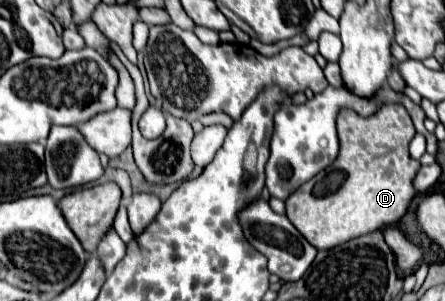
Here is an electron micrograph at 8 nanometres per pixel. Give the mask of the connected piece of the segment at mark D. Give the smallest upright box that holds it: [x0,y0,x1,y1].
[286,104,420,250]

